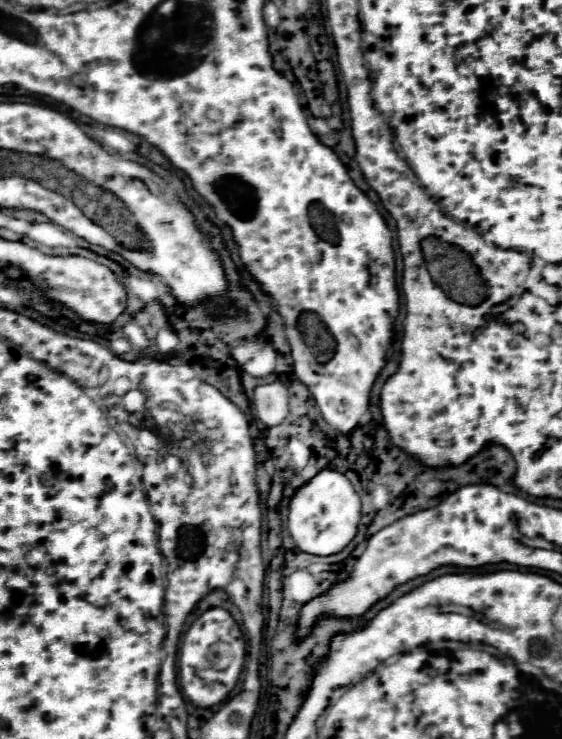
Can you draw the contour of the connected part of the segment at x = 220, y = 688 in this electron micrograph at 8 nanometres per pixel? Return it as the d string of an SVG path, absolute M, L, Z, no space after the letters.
M208 609L202 613L186 631L178 657L180 685L190 703L200 709L222 703L238 683L238 675L244 665L244 653L246 643L242 631L226 609Z

